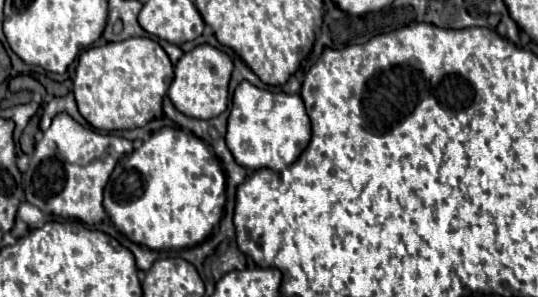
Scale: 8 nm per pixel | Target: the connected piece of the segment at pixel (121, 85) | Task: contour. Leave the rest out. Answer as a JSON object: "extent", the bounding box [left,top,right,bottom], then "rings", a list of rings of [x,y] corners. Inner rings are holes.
{"extent":[74,38,172,130],"rings":[[[128,38],[94,46],[80,54],[74,96],[80,114],[96,130],[130,130],[146,126],[158,112],[162,112],[162,98],[172,80],[172,62],[158,42],[150,38]]]}

